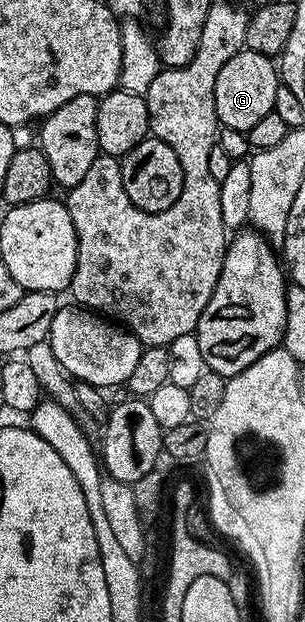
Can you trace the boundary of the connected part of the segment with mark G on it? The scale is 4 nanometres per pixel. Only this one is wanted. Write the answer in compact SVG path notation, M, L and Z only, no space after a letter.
M243 50L236 53L228 62L224 62L224 70L216 78L216 114L218 123L223 128L240 130L248 133L264 114L274 111L276 90L280 83L280 72L271 57Z

